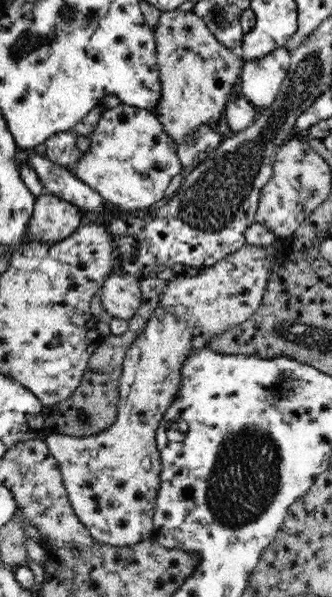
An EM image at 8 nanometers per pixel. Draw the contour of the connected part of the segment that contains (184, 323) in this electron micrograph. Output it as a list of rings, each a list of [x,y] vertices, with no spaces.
[[[246,244],[234,254],[224,256],[224,259],[215,261],[212,266],[197,271],[195,276],[176,276],[168,280],[166,290],[159,295],[158,307],[126,352],[119,378],[117,417],[112,426],[90,436],[77,437],[51,432],[44,439],[57,460],[70,506],[98,543],[125,547],[152,537],[162,468],[156,432],[162,416],[176,400],[180,390],[182,366],[195,351],[208,348],[210,340],[216,334],[236,328],[256,312],[262,296],[266,293],[270,268],[283,250],[283,246],[261,248]]]

